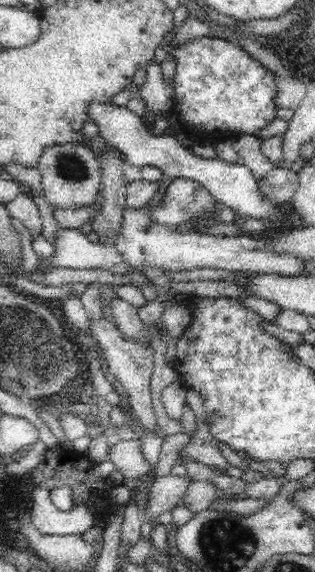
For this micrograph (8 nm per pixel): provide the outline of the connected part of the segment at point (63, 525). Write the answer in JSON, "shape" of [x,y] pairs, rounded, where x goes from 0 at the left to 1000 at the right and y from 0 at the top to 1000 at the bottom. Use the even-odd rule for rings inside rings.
{"shape":[[[114,855],[105,865],[98,913],[140,935],[222,935],[267,932],[302,918],[295,895],[273,883],[241,885],[219,895],[190,895],[149,858]]]}

